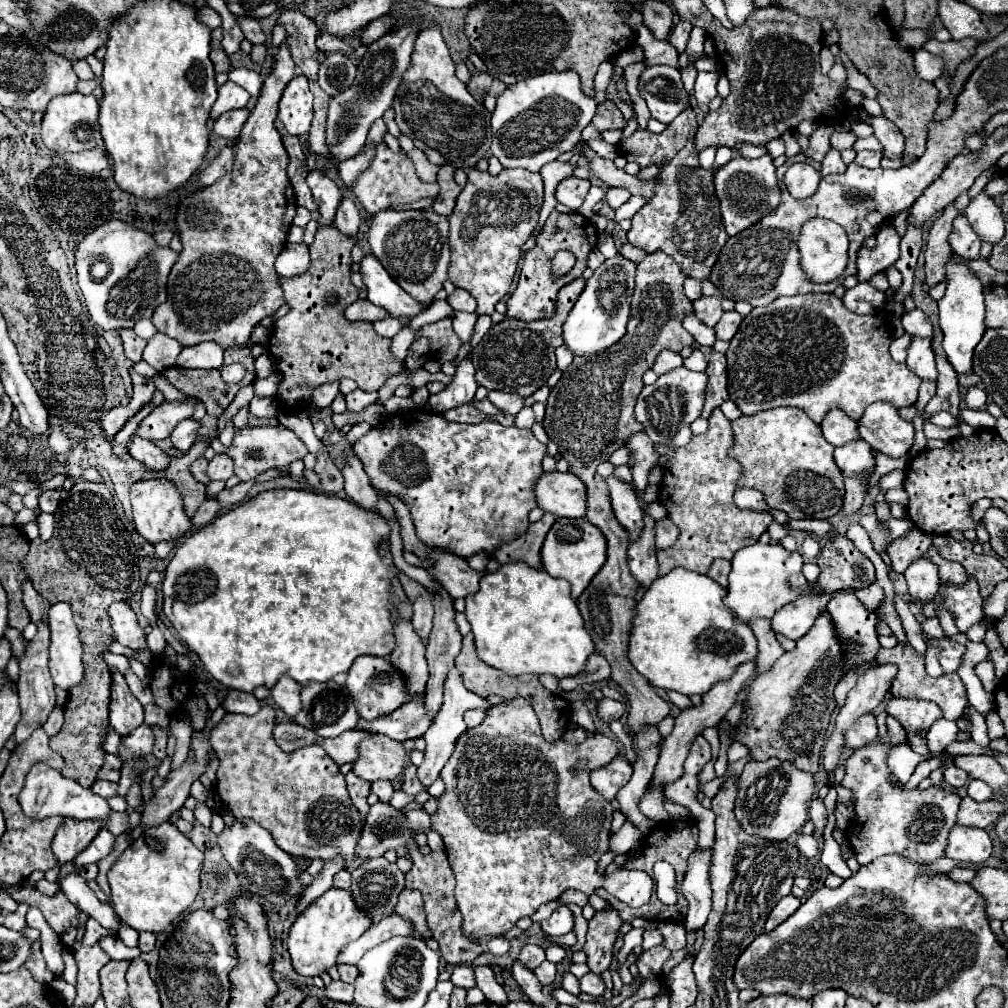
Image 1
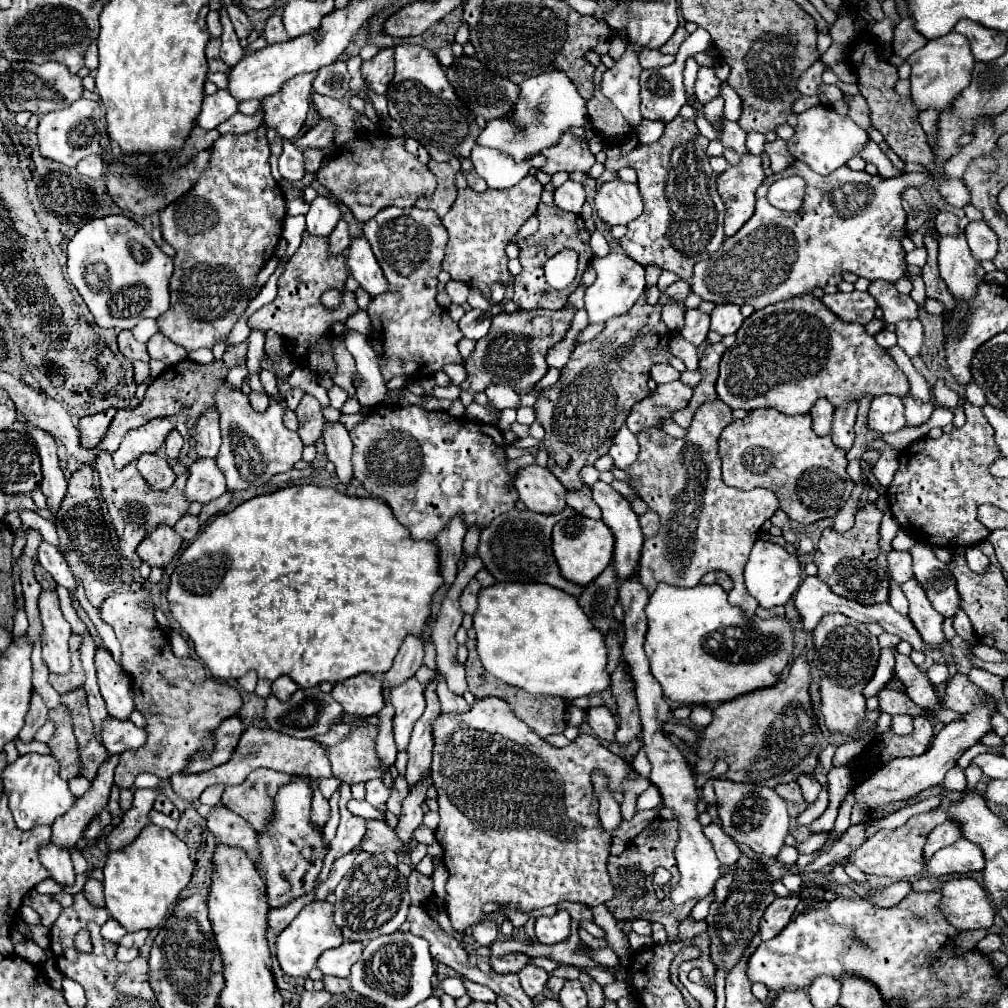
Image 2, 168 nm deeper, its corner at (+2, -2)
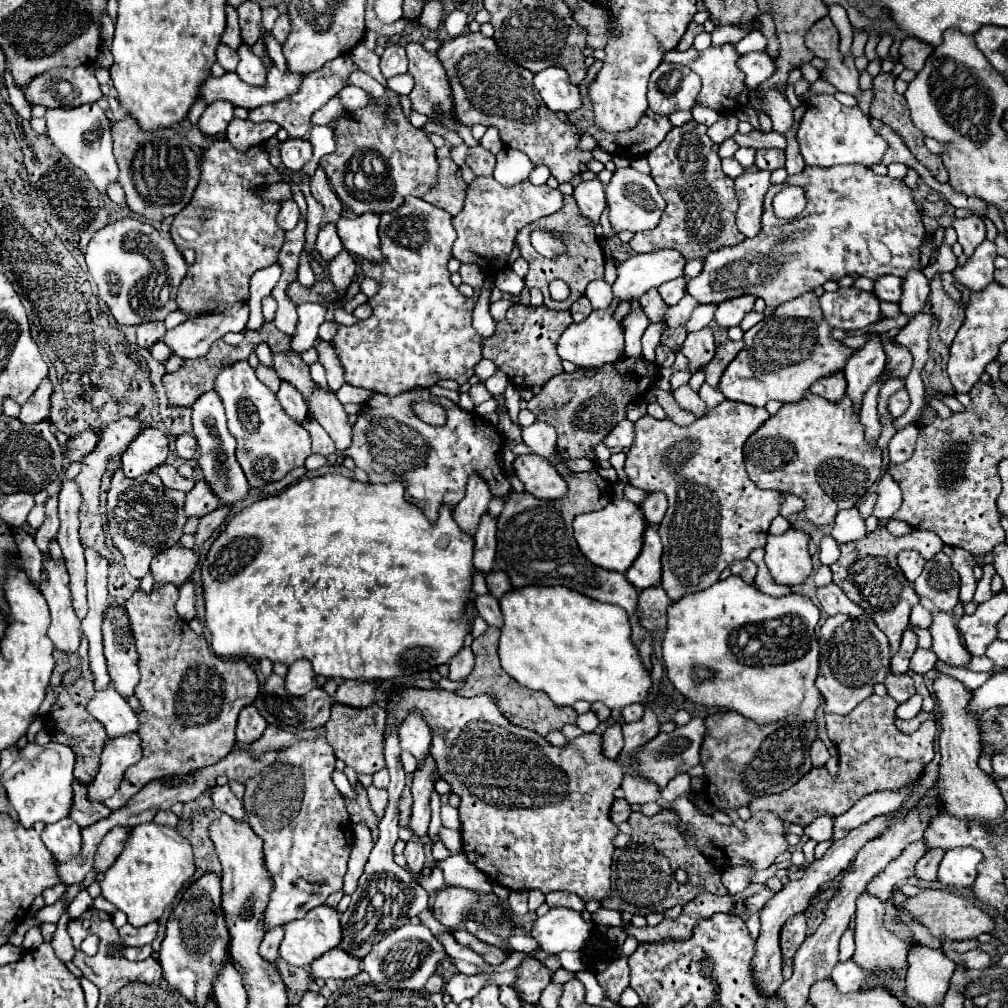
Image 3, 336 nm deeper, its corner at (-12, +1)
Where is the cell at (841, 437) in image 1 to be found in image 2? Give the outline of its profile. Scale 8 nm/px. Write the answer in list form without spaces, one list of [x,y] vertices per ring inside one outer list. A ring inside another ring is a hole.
[[[818,399],[812,409],[810,417],[814,421],[814,429],[818,435],[830,435],[832,429],[832,415],[834,415],[834,405],[828,399]]]

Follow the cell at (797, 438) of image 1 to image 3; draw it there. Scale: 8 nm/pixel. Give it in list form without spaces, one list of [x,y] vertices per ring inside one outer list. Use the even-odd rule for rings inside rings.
[[[806,396],[802,402],[784,404],[770,416],[744,444],[744,464],[750,480],[760,488],[778,488],[804,500],[804,512],[816,526],[832,524],[840,510],[856,506],[856,502],[876,484],[880,476],[882,456],[876,444],[864,442],[862,424],[852,414],[852,402],[844,396],[842,402],[832,404],[820,396]]]

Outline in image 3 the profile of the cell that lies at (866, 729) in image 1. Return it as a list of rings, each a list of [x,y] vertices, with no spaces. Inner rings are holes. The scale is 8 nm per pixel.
[[[836,614],[830,616],[820,628],[820,672],[816,688],[824,696],[824,708],[830,714],[850,714],[858,702],[874,694],[874,682],[884,680],[890,672],[892,650],[888,638],[872,618]]]

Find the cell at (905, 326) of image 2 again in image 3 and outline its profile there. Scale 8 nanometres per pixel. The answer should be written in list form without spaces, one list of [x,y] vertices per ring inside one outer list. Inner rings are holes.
[[[910,272],[904,278],[902,288],[904,288],[904,292],[902,292],[902,300],[900,300],[900,310],[902,310],[902,314],[908,316],[908,320],[912,320],[916,314],[920,314],[926,308],[930,286],[922,272]]]

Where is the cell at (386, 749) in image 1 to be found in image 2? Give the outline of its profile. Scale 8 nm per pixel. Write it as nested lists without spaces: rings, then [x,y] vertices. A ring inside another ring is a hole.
[[[342,717],[342,723],[356,727],[340,743],[326,747],[334,777],[348,785],[380,779],[384,773],[384,765],[376,757],[376,727],[362,721]]]

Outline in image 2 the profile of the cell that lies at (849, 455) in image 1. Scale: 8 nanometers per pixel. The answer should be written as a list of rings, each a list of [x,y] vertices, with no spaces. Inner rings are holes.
[[[850,401],[844,407],[836,407],[832,419],[832,441],[836,447],[848,451],[854,443],[854,423],[856,423],[856,401]]]

